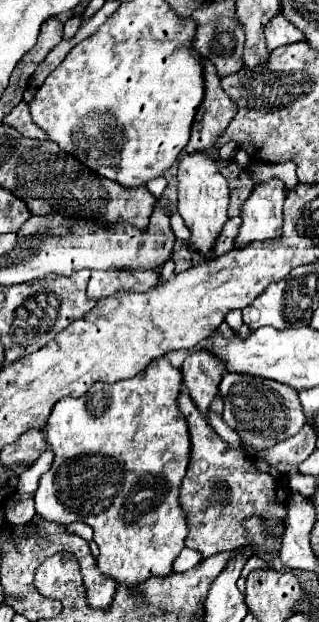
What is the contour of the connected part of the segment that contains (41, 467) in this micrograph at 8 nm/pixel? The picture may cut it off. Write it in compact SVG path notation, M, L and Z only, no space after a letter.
M46 451L34 465L30 465L18 479L18 491L20 493L34 493L38 487L38 479L50 469L52 465L52 451Z

